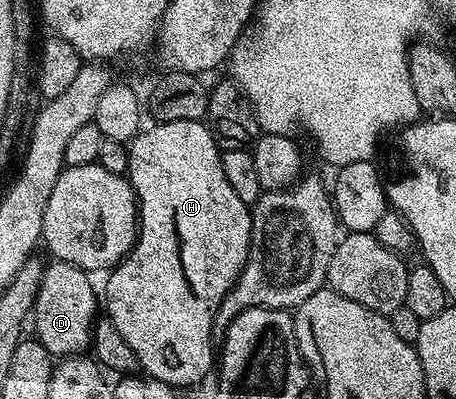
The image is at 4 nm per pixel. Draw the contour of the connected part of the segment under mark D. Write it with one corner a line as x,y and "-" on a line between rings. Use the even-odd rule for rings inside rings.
52,260
44,267
42,284
38,288
34,307
34,338
52,356
76,356
89,349
90,335
98,318
98,290
97,287
96,290
92,287
88,278
91,278
89,271
80,270
69,262

